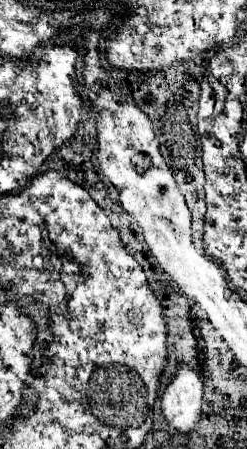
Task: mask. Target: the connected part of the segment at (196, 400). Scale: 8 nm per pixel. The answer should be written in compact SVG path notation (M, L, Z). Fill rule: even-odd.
M179 364L177 374L167 386L161 402L165 420L175 432L195 432L203 406L203 380L189 366Z

